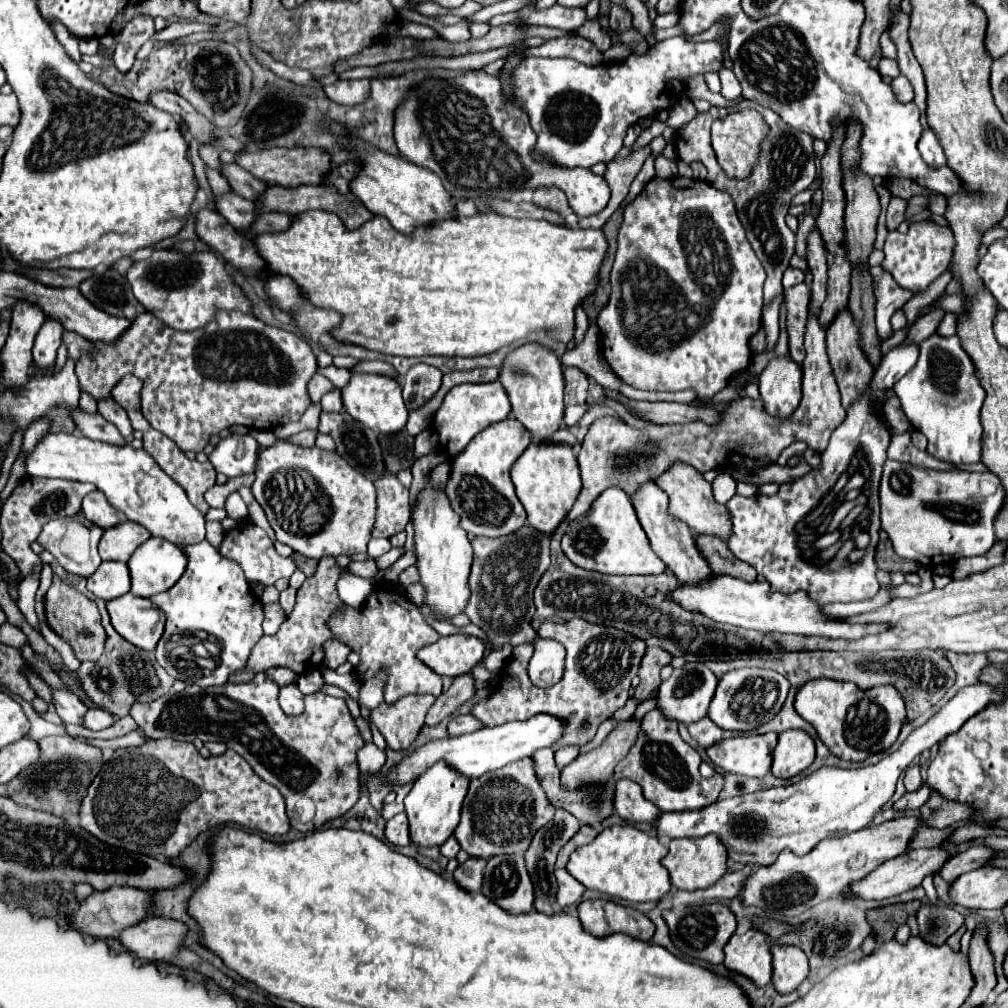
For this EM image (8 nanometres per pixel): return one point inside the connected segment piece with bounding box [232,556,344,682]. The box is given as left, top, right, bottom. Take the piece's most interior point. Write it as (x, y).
(299, 644)

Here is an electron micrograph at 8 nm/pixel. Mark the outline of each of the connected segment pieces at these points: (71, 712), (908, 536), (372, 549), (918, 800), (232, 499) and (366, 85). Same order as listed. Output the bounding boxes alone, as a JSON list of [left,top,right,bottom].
[[52,690,88,722],[880,460,1004,568],[368,538,392,560],[894,784,930,812],[225,494,248,520],[324,78,370,106]]

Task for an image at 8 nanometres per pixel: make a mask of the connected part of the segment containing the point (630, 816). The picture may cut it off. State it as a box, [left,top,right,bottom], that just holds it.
[614,780,660,824]

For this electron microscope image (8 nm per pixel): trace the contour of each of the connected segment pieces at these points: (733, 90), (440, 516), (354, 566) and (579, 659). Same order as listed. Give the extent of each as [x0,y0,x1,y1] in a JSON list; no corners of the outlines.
[[720,68,742,100],[410,478,472,620],[346,560,378,576],[472,618,644,750]]

